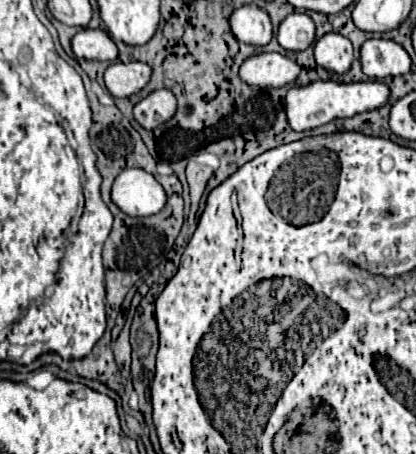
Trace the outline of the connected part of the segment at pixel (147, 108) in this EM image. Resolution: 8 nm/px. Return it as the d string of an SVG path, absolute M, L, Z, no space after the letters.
M155 90L133 108L133 114L135 114L135 120L145 130L153 130L159 124L171 120L173 114L167 114L167 112L175 112L175 110L177 110L177 100L175 100L173 92L171 90Z

